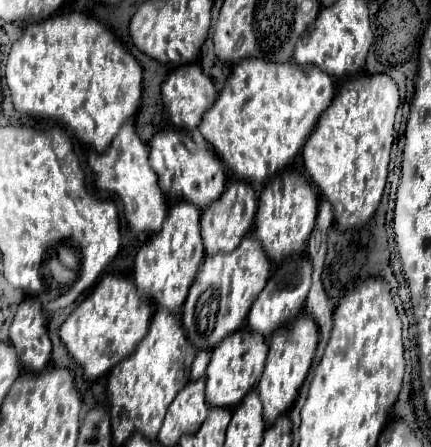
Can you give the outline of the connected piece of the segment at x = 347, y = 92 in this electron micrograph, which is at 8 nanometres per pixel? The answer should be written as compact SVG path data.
M387 74L349 78L339 86L337 96L307 140L303 150L305 172L331 202L341 232L361 228L379 208L387 182L389 154L395 140L397 106L399 90Z

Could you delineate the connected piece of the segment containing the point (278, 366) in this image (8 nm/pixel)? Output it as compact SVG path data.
M307 314L299 318L299 322L295 322L295 326L287 330L287 334L275 334L275 338L271 338L265 372L257 384L257 392L263 402L263 420L267 426L271 426L271 422L275 422L295 404L299 388L311 368L315 348L317 348L317 326L315 322L311 322L311 318L307 318Z

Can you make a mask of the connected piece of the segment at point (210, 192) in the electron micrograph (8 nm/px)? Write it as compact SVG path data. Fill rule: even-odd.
M167 128L153 136L149 148L151 148L149 164L157 174L161 192L169 202L191 202L197 208L205 210L207 206L211 206L221 198L227 176L217 154L209 150L209 146L195 142L189 134L183 134L183 130Z

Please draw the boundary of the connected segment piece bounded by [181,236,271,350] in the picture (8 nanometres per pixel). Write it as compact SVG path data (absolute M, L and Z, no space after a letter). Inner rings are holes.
M245 236L243 242L231 252L221 256L205 256L201 272L191 286L187 302L183 306L183 328L187 332L189 342L197 350L213 350L225 336L241 330L245 326L251 304L265 288L271 274L271 262L263 250L259 250L259 242L253 236Z

